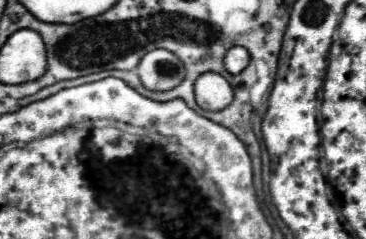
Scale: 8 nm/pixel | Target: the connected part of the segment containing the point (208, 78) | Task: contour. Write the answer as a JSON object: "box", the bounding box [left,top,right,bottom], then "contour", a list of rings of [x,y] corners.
{"box":[195,72,233,110],"contour":[[[207,72],[195,82],[195,98],[203,110],[223,110],[231,104],[233,90],[221,74]]]}

